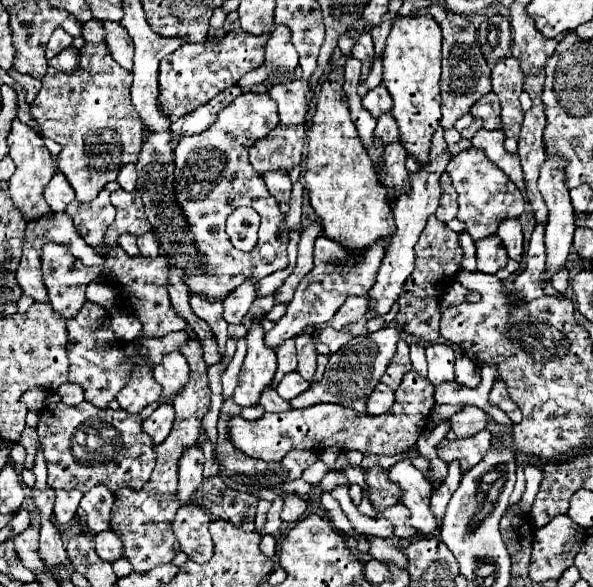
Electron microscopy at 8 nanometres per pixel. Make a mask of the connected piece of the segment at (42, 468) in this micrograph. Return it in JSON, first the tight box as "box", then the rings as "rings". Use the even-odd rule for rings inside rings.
{"box":[31,447,49,489],"rings":[[[39,447],[37,453],[35,453],[35,463],[33,463],[33,469],[31,469],[31,471],[33,471],[35,477],[37,477],[35,487],[37,487],[37,489],[47,489],[47,487],[49,487],[49,485],[47,485],[47,463],[45,463],[43,453],[41,453],[41,447]]]}

